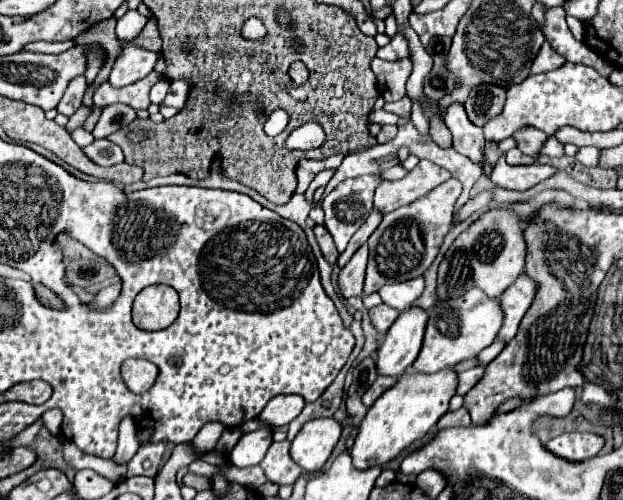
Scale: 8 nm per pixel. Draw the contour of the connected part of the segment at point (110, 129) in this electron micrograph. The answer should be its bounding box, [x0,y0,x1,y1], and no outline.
[92,103,136,139]

